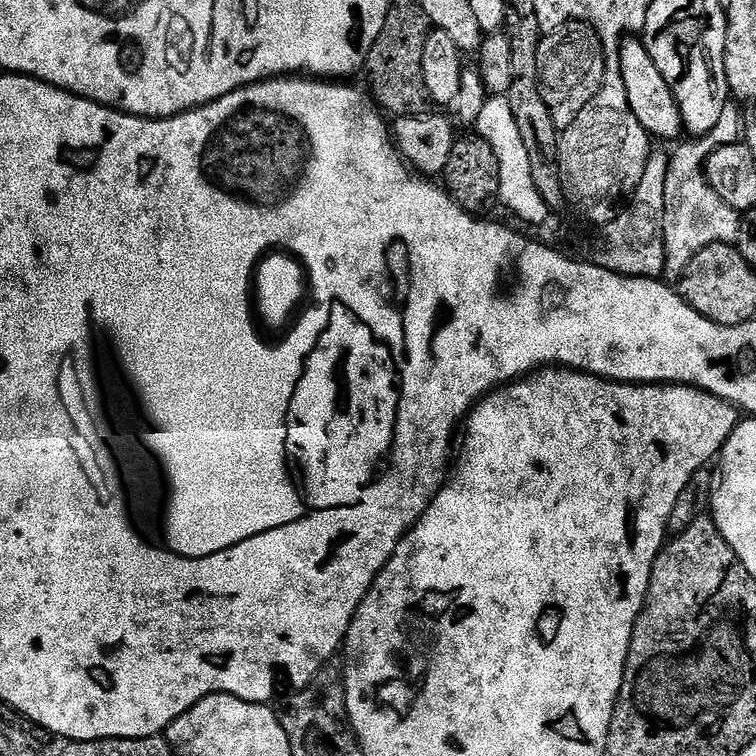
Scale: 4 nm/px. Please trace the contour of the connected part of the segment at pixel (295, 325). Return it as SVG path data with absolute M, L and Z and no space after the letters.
M268 244L268 248L256 252L256 260L248 264L248 277L244 279L244 308L252 310L251 334L260 334L264 344L288 342L317 303L316 280L312 280L312 268L300 252L285 244Z

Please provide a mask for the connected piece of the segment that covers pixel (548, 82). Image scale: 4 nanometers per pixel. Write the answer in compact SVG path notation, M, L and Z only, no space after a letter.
M565 26L547 33L538 46L538 82L540 93L558 130L569 128L590 106L604 81L604 48L597 33L588 26Z

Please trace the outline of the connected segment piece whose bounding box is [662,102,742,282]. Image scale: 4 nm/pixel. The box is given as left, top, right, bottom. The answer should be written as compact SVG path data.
M728 103L714 130L688 142L692 144L677 143L676 153L668 160L668 173L662 176L662 268L668 271L669 281L679 281L689 262L706 250L706 246L736 243L741 213L728 206L711 188L705 164L708 156L720 147L741 143L742 116L740 120L739 107L739 103Z

